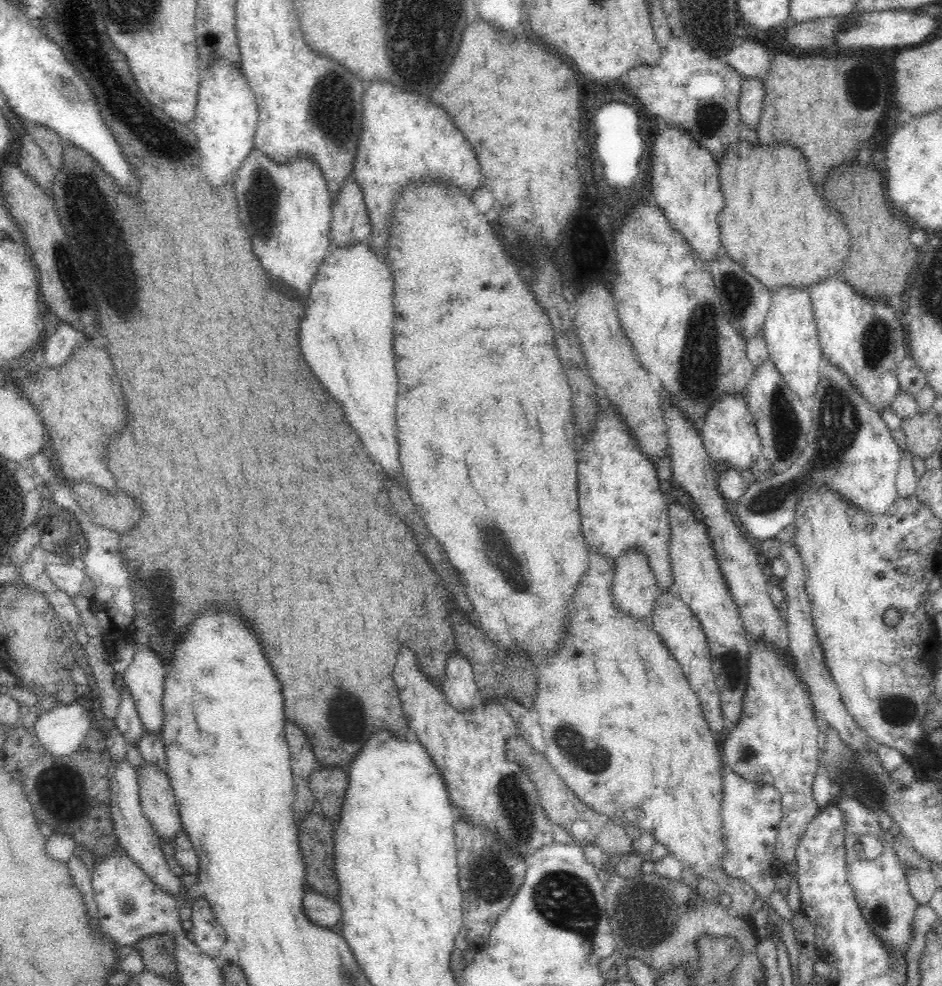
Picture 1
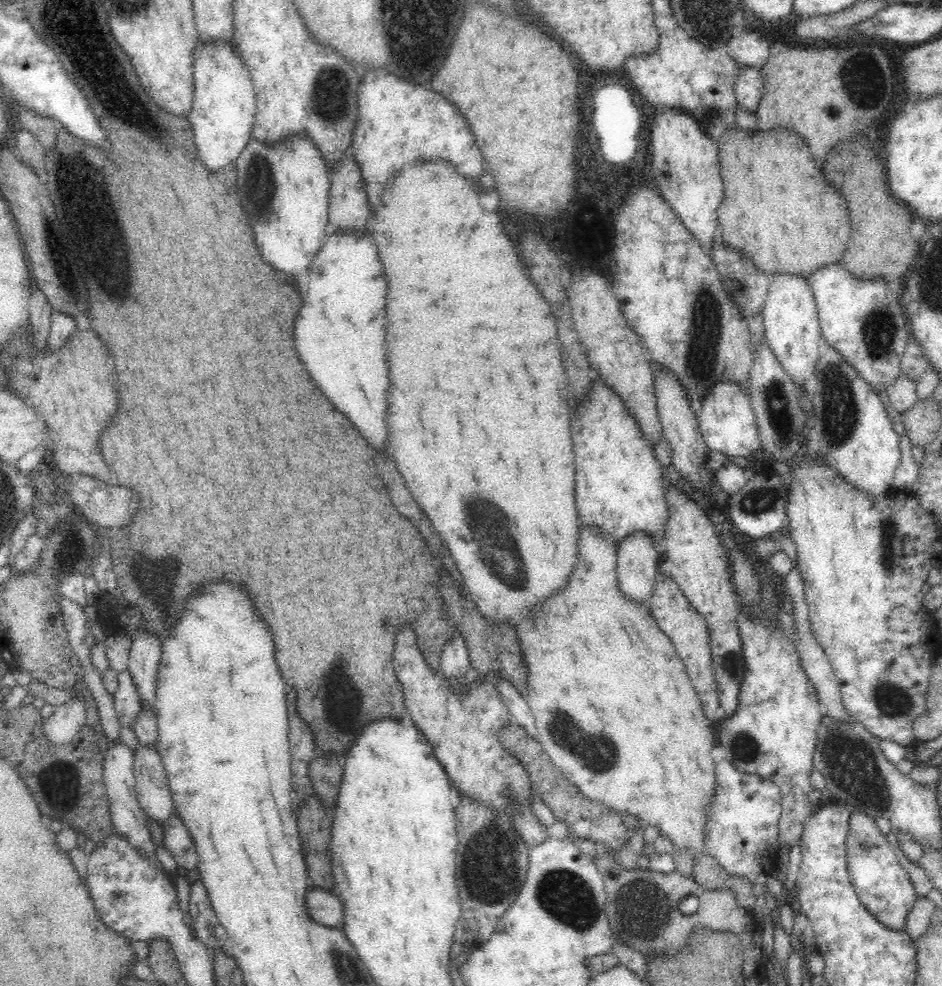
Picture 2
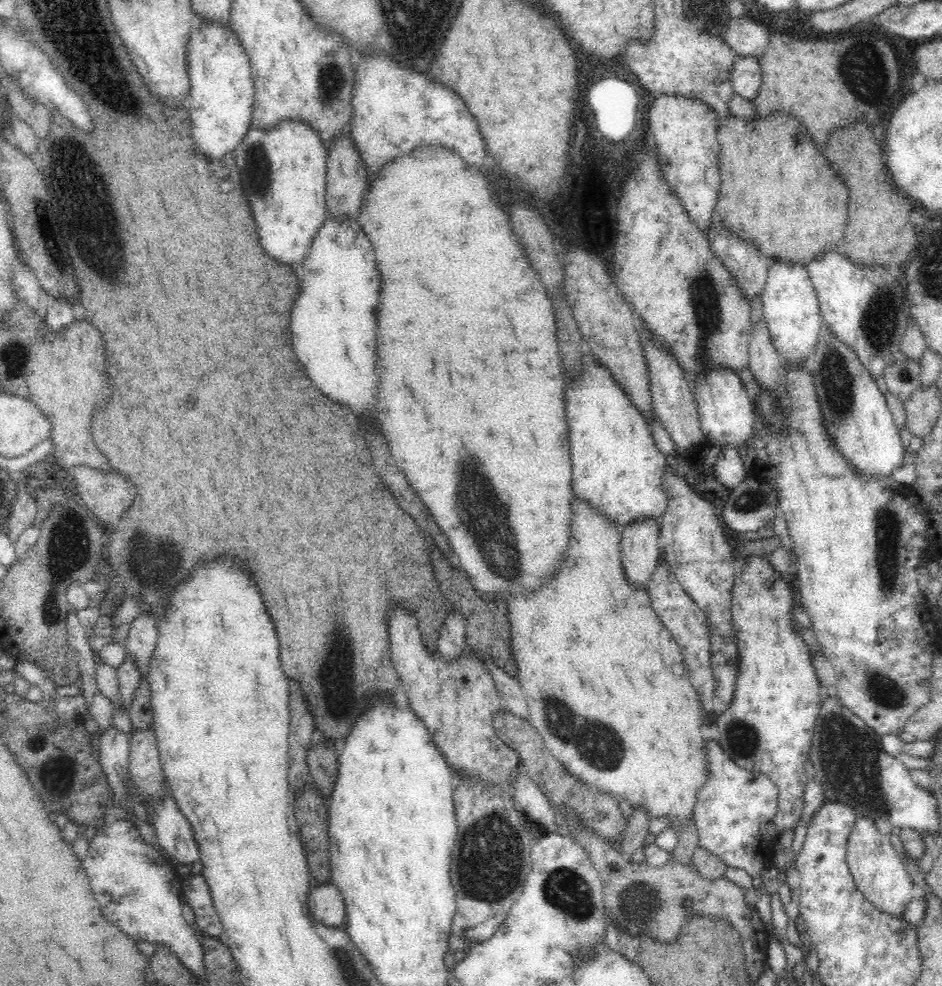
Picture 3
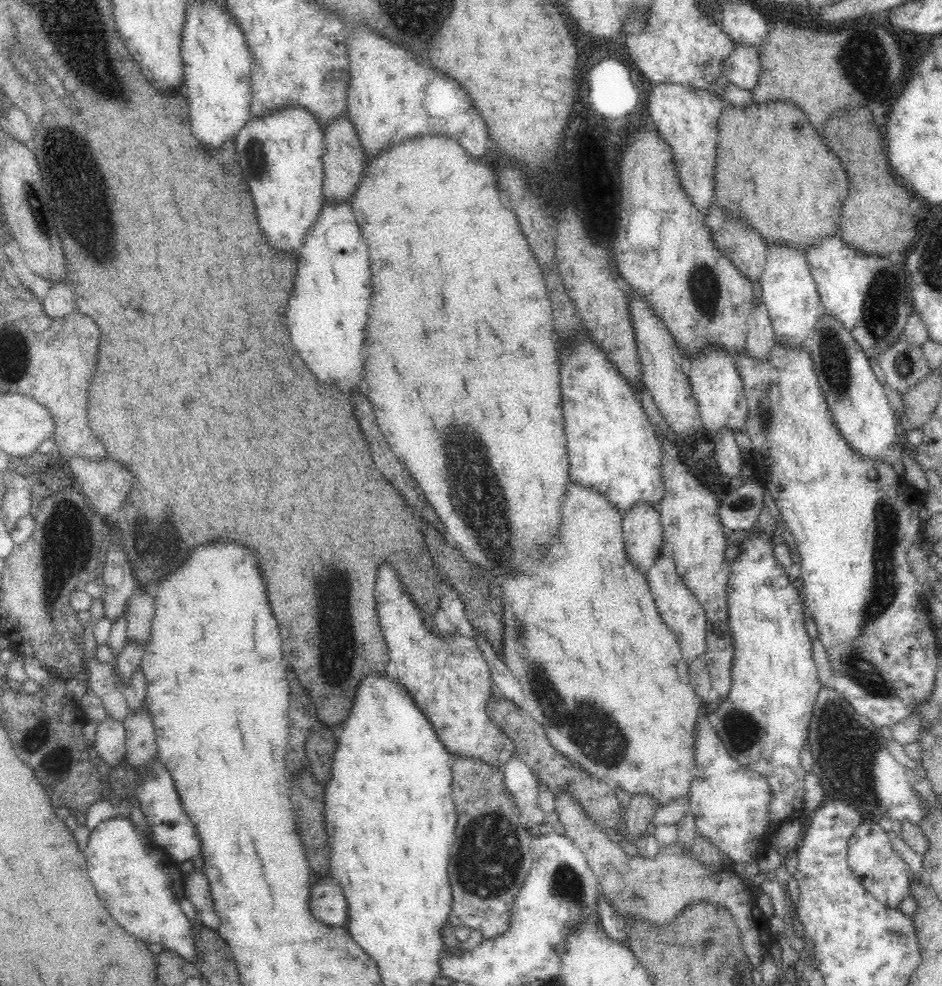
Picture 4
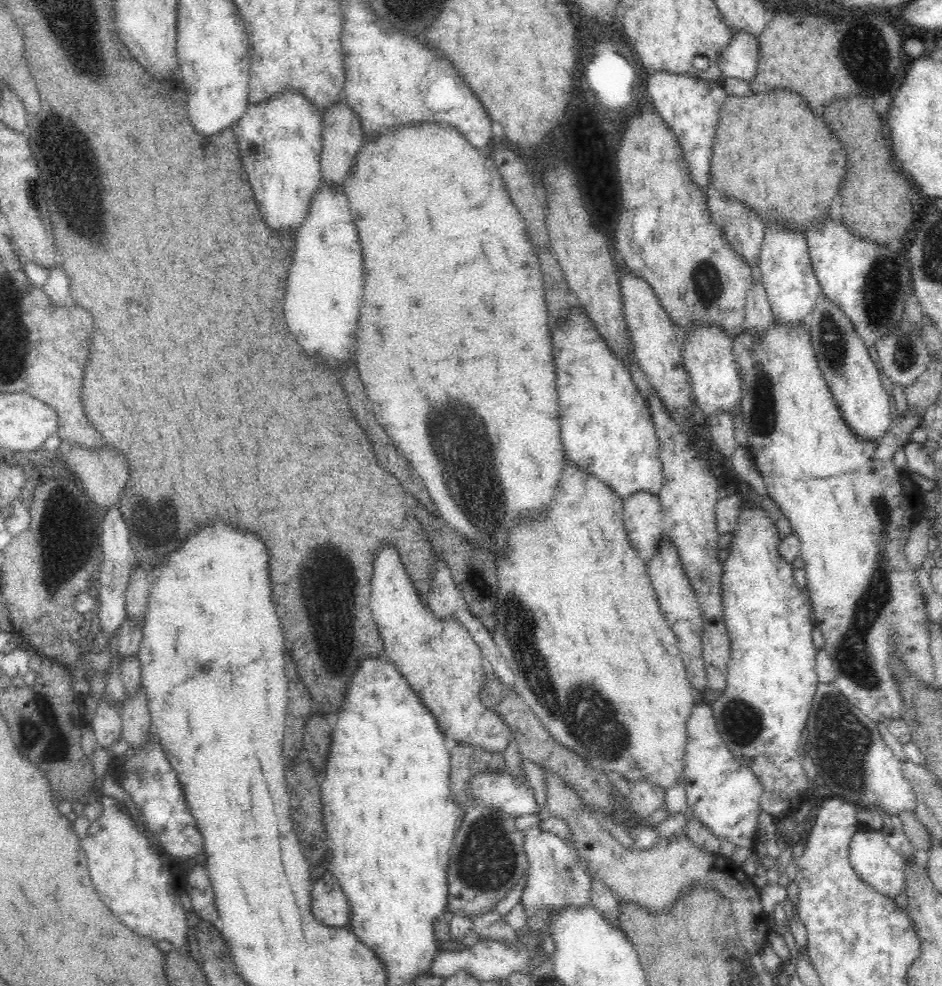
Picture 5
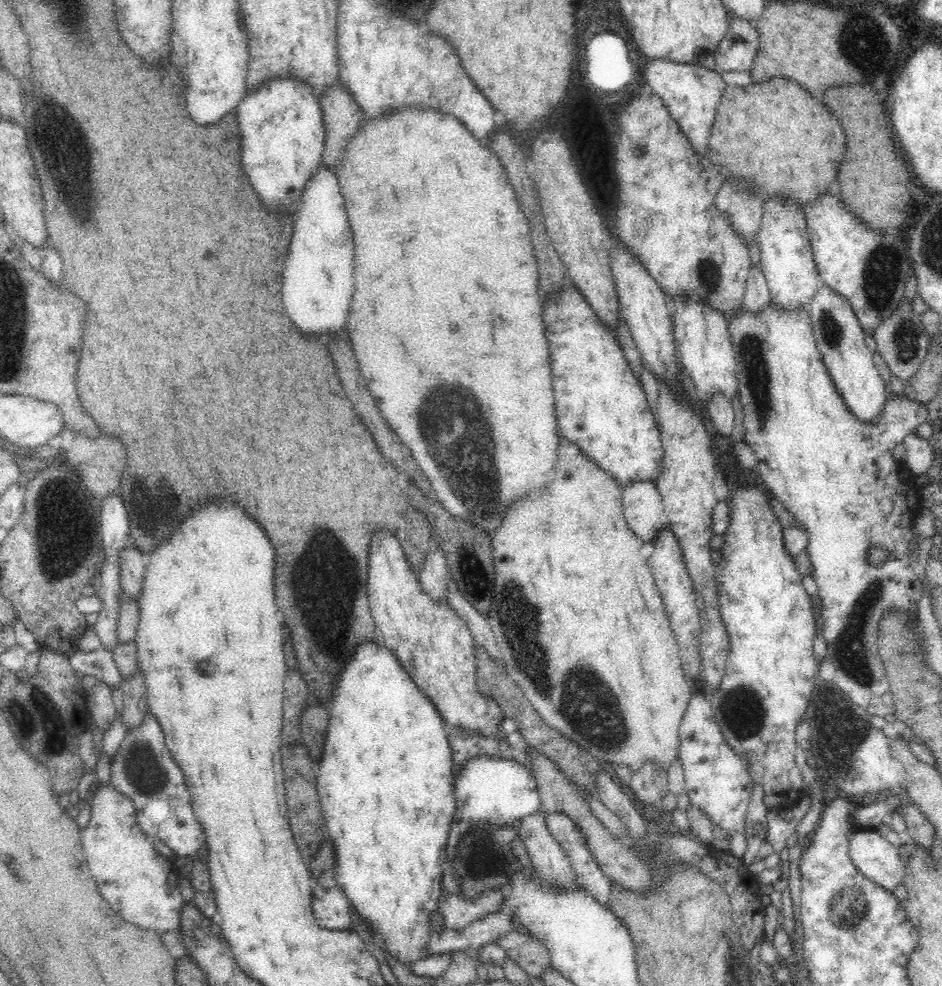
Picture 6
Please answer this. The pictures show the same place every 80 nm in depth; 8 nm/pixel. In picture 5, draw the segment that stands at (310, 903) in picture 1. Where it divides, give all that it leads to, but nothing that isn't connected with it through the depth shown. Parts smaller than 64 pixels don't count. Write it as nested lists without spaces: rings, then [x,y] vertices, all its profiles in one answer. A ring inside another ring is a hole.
[[[330,872],[313,881],[311,911],[324,927],[345,929],[351,920],[351,908],[341,884]]]

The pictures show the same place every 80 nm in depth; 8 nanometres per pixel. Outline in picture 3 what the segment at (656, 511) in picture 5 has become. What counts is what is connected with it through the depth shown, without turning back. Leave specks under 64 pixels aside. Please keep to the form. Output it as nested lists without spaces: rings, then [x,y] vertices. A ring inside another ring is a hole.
[[[644,519],[643,521],[636,521],[635,523],[630,523],[629,525],[626,525],[621,530],[621,540],[620,540],[620,561],[622,561],[622,569],[624,569],[624,575],[626,575],[626,579],[630,581],[630,585],[634,587],[634,589],[639,589],[642,587],[642,589],[647,590],[647,582],[649,581],[649,578],[652,576],[652,573],[654,572],[654,569],[659,565],[661,554],[662,554],[662,543],[659,540],[661,531],[661,519]]]

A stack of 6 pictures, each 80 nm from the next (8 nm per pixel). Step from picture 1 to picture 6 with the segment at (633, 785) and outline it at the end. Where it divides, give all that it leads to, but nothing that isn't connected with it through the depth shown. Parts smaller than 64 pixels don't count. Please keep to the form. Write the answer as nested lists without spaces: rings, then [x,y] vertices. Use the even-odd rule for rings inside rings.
[[[566,438],[560,440],[558,456],[560,458],[556,462],[554,478],[548,482],[546,492],[530,494],[528,498],[520,502],[514,502],[506,510],[506,518],[500,530],[496,530],[494,538],[491,538],[495,581],[489,626],[501,649],[511,680],[522,690],[526,700],[542,717],[546,725],[562,733],[568,741],[574,741],[576,745],[592,754],[594,760],[612,771],[619,766],[627,766],[634,774],[646,762],[656,762],[657,766],[668,774],[672,761],[679,758],[679,728],[695,688],[685,675],[679,654],[680,648],[669,626],[660,591],[654,585],[654,577],[652,577],[647,559],[642,557],[644,543],[628,528],[624,519],[622,488],[616,483],[614,477],[604,473],[596,463],[590,462],[590,459],[584,458],[576,449],[576,444],[568,443]]]

